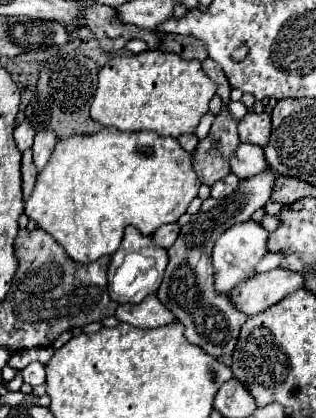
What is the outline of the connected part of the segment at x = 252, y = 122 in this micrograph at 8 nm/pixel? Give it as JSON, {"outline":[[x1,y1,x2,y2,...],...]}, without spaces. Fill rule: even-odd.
{"outline":[[248,113,238,125,240,141,264,147,270,137,270,115,268,113]]}

